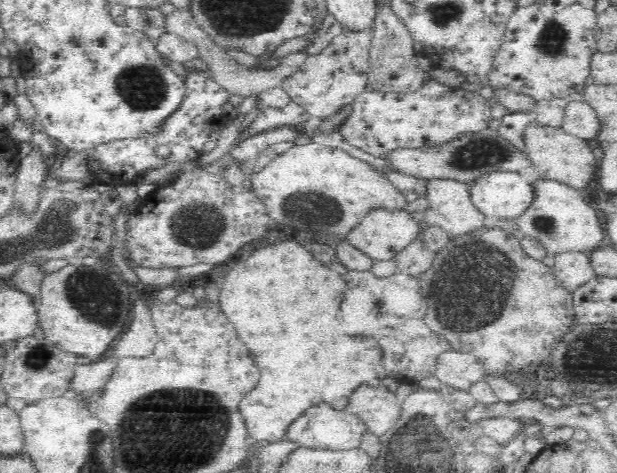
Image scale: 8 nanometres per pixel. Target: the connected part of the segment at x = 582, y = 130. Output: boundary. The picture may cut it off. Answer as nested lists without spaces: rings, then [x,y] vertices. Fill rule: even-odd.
[[[570,100],[563,105],[559,127],[570,135],[591,139],[598,127],[592,108],[584,100]]]

